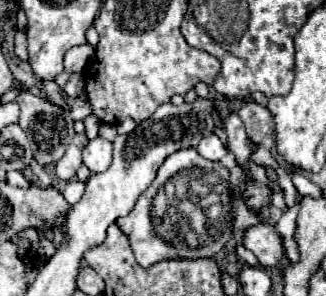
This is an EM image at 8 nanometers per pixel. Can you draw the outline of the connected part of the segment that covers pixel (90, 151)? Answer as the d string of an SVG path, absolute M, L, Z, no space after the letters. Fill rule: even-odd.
M97 136L95 140L91 140L85 146L85 150L83 150L83 164L93 174L105 172L109 168L109 164L111 164L111 150L113 150L111 142L105 140L105 138L101 138L101 136Z

